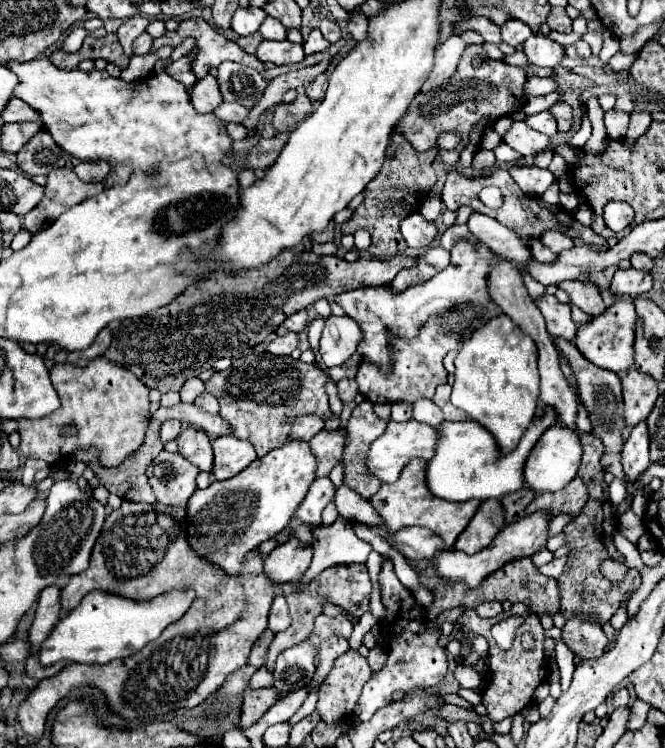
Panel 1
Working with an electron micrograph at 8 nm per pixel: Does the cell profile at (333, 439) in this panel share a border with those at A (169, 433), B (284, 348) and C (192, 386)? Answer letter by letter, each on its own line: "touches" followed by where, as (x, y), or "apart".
A: apart
B: apart
C: apart

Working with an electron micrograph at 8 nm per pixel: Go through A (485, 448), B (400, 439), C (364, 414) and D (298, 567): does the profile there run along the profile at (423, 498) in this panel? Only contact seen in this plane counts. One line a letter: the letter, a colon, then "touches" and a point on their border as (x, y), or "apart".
A: touches (439, 497)
B: touches (402, 469)
C: touches (376, 492)
D: apart

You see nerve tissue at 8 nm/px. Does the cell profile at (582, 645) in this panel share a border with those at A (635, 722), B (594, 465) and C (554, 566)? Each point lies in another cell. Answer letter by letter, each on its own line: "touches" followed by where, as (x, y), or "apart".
A: apart
B: touches (586, 614)
C: apart

